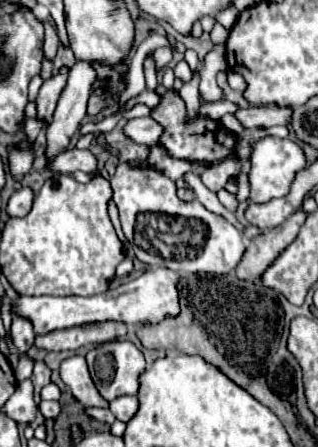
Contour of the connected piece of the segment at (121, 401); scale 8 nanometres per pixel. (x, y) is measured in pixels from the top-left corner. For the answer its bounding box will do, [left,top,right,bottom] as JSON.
[110,395,138,423]

